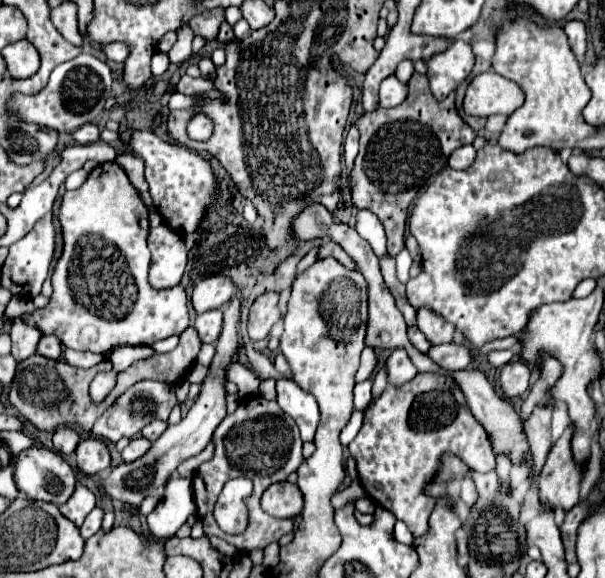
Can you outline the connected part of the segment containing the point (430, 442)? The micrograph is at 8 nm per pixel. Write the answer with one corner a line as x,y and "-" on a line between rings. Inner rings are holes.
418,374
400,388
386,386
382,396
366,410
364,426
348,450
356,460
368,498
406,522
416,538
426,534
428,516
436,504
436,498
426,496
424,488
434,478
440,454
450,450
480,473
496,470
496,458
486,430
470,414
454,378
446,374

